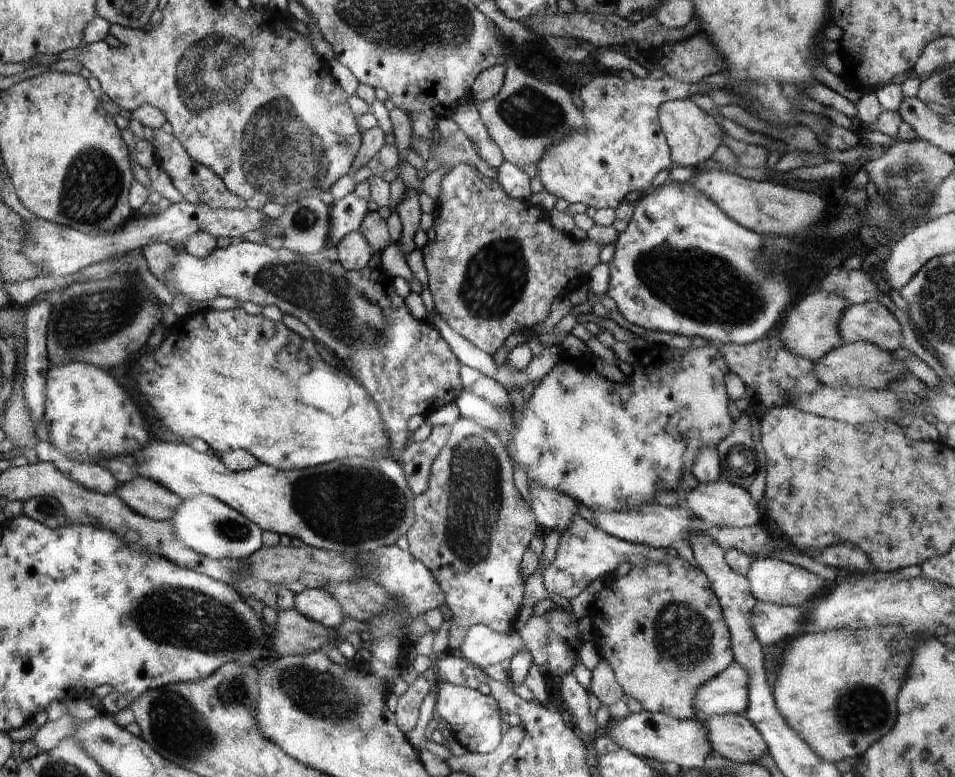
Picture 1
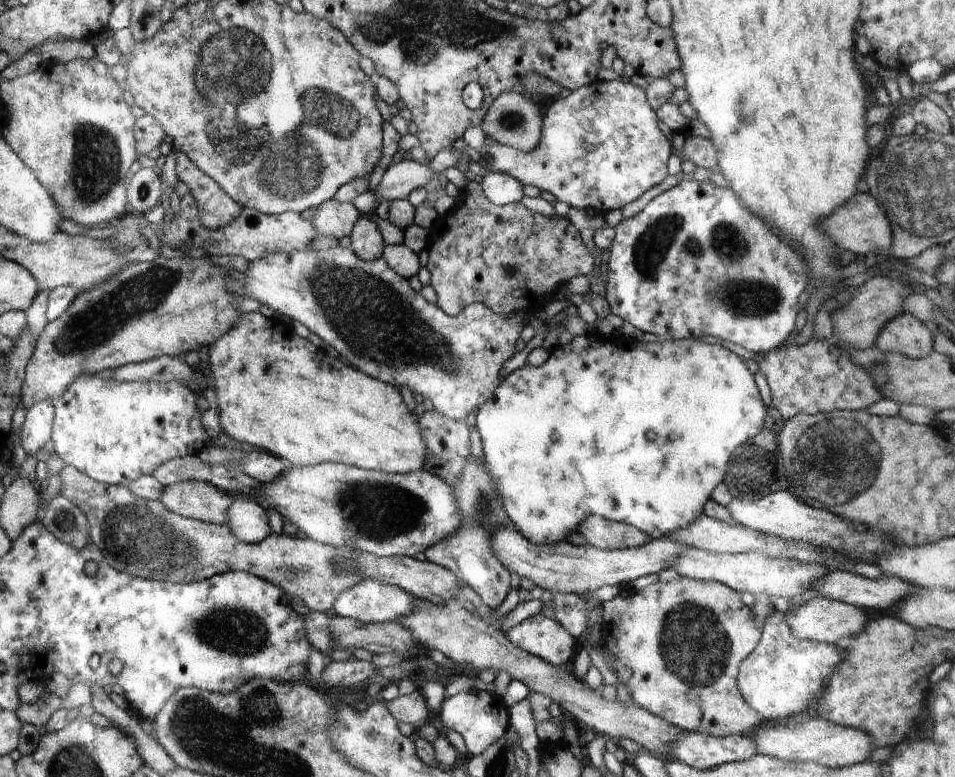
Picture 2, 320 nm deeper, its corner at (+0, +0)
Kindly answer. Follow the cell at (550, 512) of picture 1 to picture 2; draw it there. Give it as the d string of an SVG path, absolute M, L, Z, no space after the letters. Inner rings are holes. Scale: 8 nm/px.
M590 515L577 527L576 532L586 538L588 545L599 549L631 549L650 542L645 532L635 526Z

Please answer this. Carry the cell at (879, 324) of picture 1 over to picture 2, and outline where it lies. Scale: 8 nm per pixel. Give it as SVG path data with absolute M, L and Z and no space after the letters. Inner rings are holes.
M904 313L888 321L875 340L883 353L900 353L913 359L923 359L933 350L933 334L915 316Z

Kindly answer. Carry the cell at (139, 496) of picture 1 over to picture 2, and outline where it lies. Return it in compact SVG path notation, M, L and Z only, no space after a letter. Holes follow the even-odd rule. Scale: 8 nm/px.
M182 481L164 487L163 505L183 517L224 525L233 504L230 494L204 481Z

